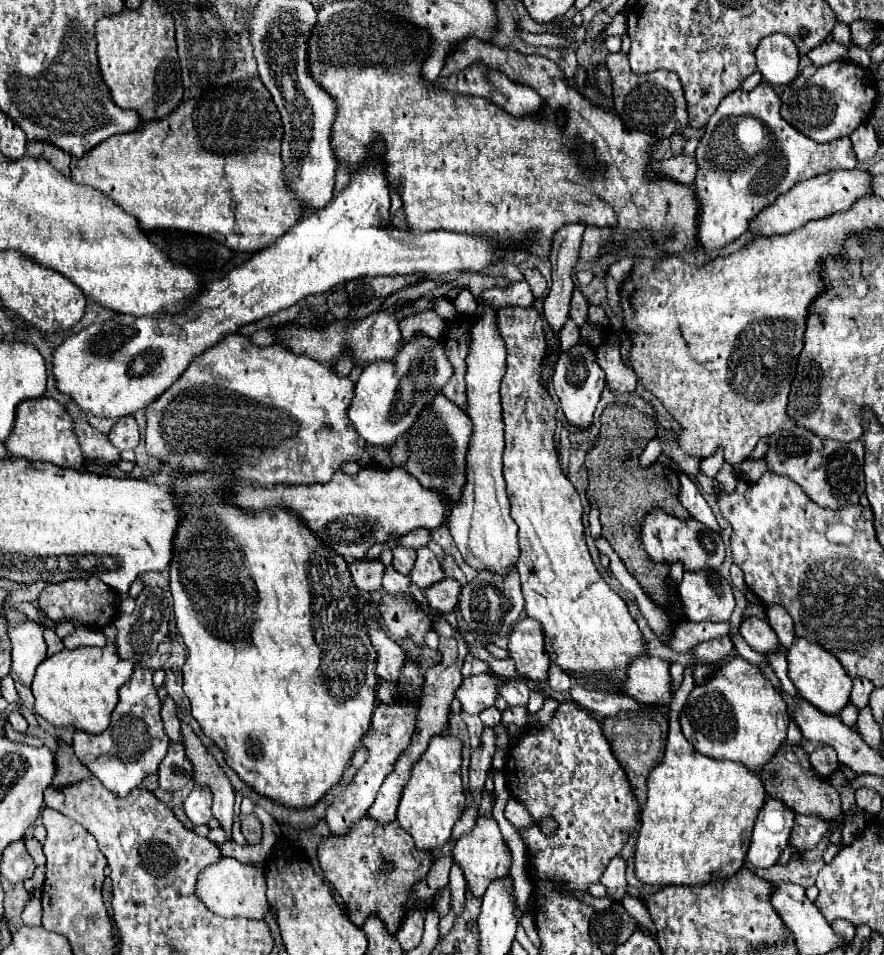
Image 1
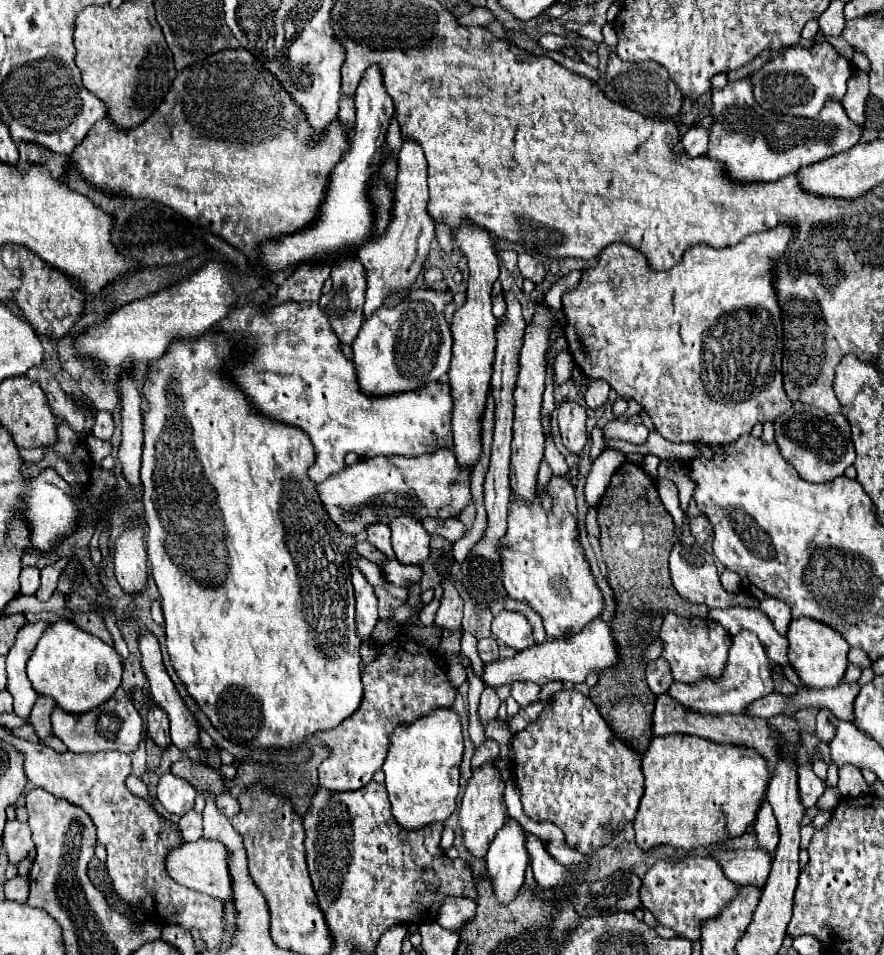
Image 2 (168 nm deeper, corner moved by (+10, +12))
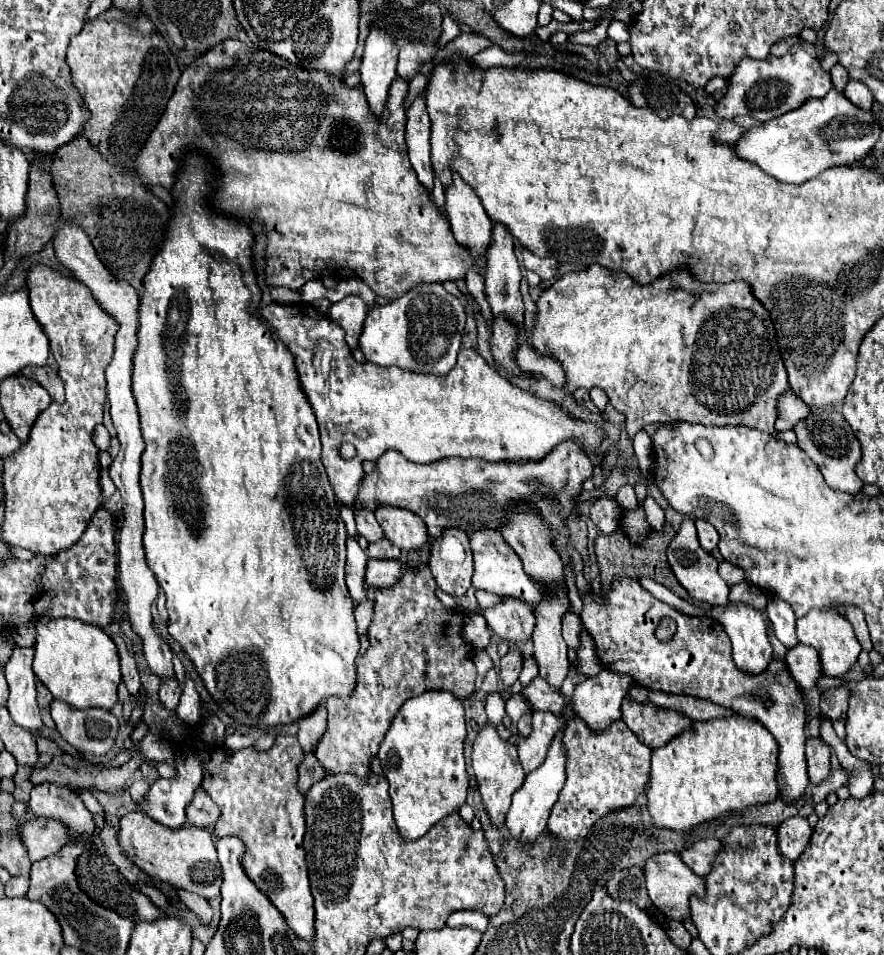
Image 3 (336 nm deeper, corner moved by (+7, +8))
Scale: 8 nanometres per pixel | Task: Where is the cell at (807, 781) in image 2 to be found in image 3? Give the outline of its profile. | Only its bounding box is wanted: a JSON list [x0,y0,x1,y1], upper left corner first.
[806,739,830,785]

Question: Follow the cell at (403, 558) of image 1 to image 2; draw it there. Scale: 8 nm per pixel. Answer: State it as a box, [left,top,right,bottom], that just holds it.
[367,523,393,557]

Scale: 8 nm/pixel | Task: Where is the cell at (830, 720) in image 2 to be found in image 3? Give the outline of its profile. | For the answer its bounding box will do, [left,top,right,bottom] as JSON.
[820,687,848,721]

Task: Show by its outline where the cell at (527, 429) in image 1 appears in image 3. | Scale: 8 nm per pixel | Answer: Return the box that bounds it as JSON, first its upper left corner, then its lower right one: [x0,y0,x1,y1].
[469,530,560,603]

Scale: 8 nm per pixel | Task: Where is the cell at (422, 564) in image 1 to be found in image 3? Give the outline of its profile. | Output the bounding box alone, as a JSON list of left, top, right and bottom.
[376,507,428,551]

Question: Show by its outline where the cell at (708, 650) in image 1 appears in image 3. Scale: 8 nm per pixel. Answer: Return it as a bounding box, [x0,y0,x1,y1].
[580,579,810,805]

